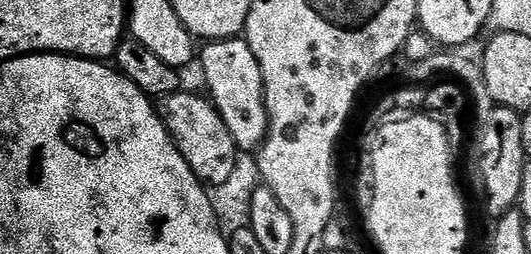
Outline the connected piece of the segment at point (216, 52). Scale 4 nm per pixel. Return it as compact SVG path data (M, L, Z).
M234 39L231 41L211 41L204 46L205 50L200 50L199 53L199 65L201 61L201 73L205 76L205 85L207 90L207 96L212 101L213 106L219 111L219 115L223 119L223 123L227 123L227 131L231 131L231 139L235 139L238 150L241 151L256 151L260 149L262 143L265 142L265 136L269 134L269 112L265 106L265 88L263 87L263 71L259 71L259 59L255 59L255 55L251 55L251 47L244 39Z

